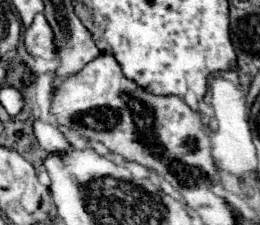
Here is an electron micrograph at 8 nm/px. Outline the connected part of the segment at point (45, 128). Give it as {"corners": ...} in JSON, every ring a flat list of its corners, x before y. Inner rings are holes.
{"corners":[[36,120,36,122,34,122,34,134,36,134,40,146,42,146,46,152,62,152,62,150,68,148,66,136,64,136,56,126,52,126,50,122]]}

